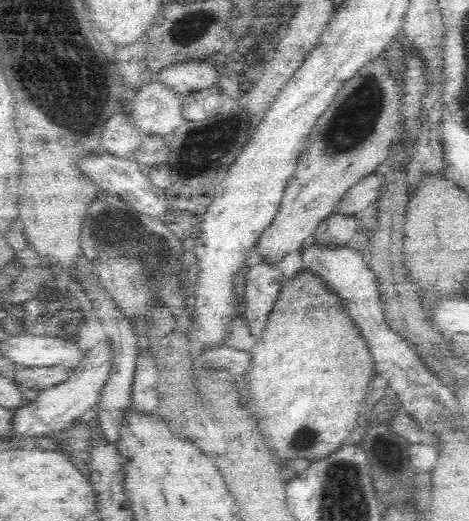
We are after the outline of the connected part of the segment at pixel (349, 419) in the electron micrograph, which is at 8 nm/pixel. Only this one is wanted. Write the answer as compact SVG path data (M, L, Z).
M310 270L298 271L292 279L284 281L270 314L268 328L252 348L250 364L244 400L248 402L248 412L252 416L260 416L260 432L264 432L264 438L278 460L304 458L318 462L340 450L350 432L356 426L362 426L356 418L360 418L358 412L362 408L368 382L374 375L370 349L354 328L354 322L348 318L338 295L332 293L324 281Z

